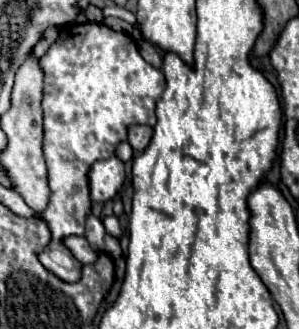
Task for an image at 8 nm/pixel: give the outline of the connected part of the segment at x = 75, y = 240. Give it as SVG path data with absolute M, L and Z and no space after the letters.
M67 237L63 239L63 245L73 253L73 257L81 265L91 265L97 261L97 253L93 251L93 247L87 243L85 237Z

